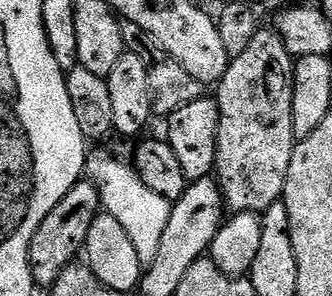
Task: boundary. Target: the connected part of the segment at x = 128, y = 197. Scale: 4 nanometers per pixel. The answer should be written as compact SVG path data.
M94 146L86 154L85 179L98 187L98 198L105 215L116 218L120 226L128 233L136 254L142 265L148 265L156 258L156 250L160 246L160 238L164 235L164 226L168 226L168 214L171 201L156 190L149 188L134 169L133 163L117 160L106 146Z

